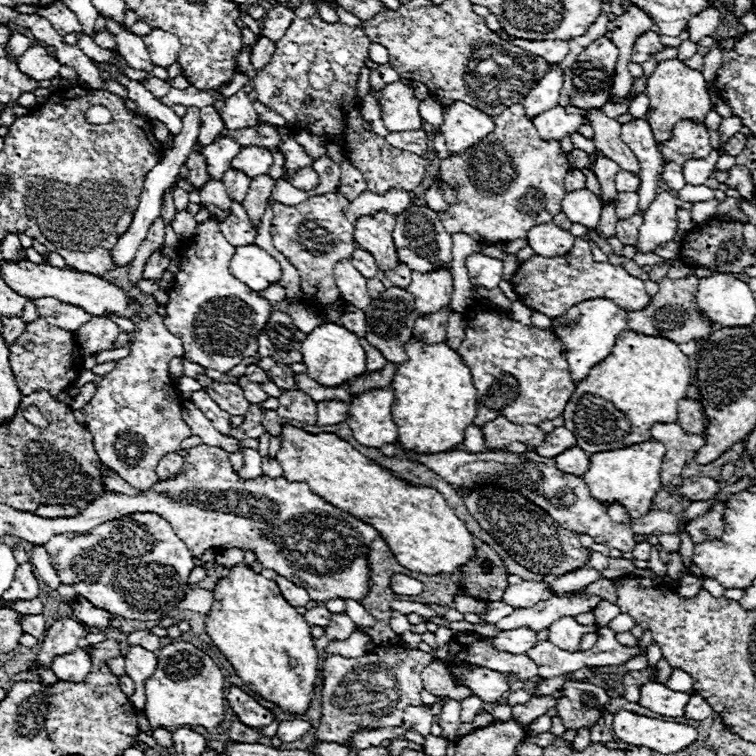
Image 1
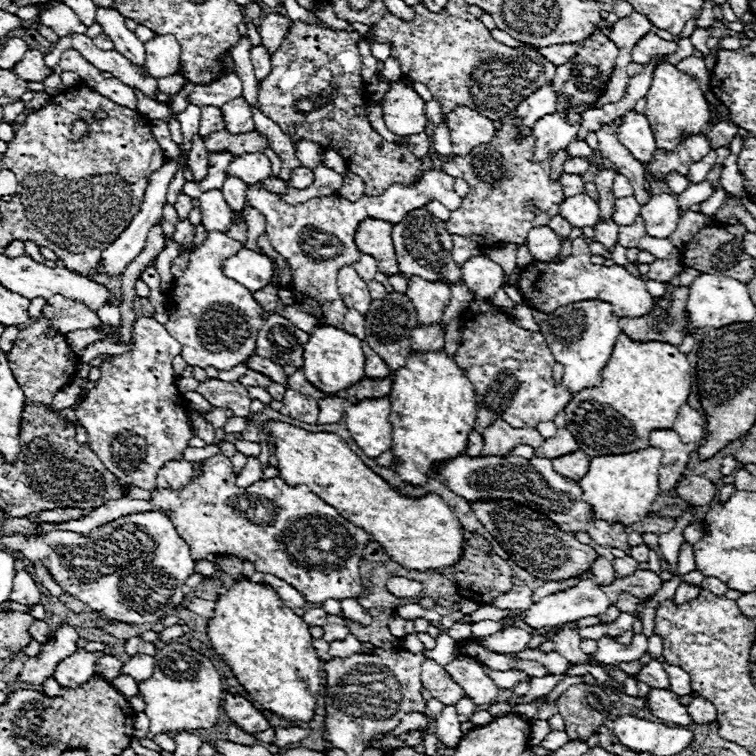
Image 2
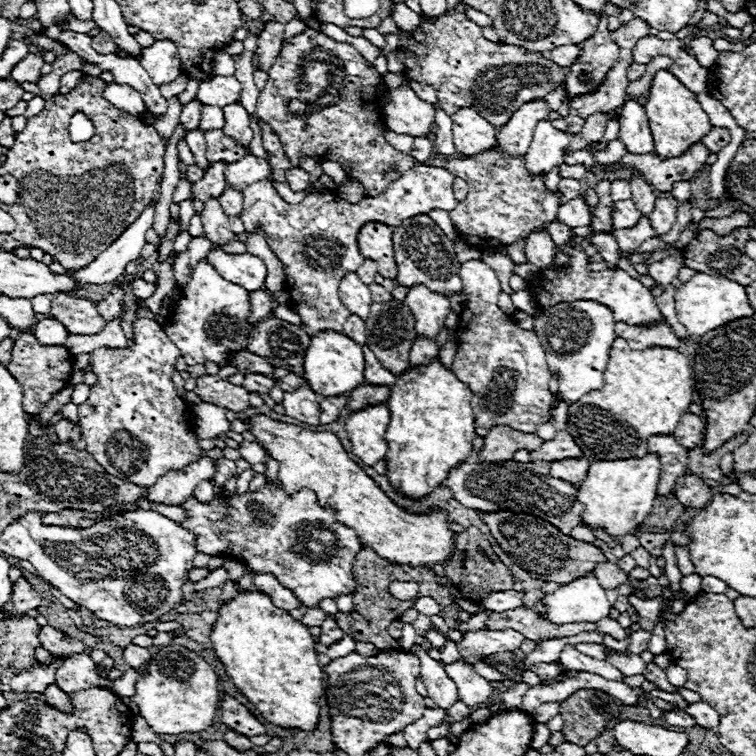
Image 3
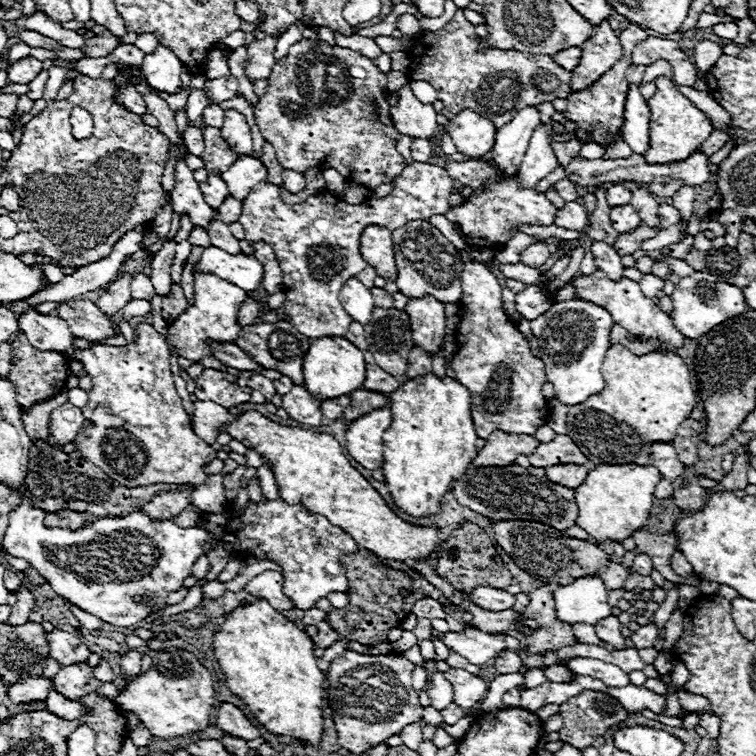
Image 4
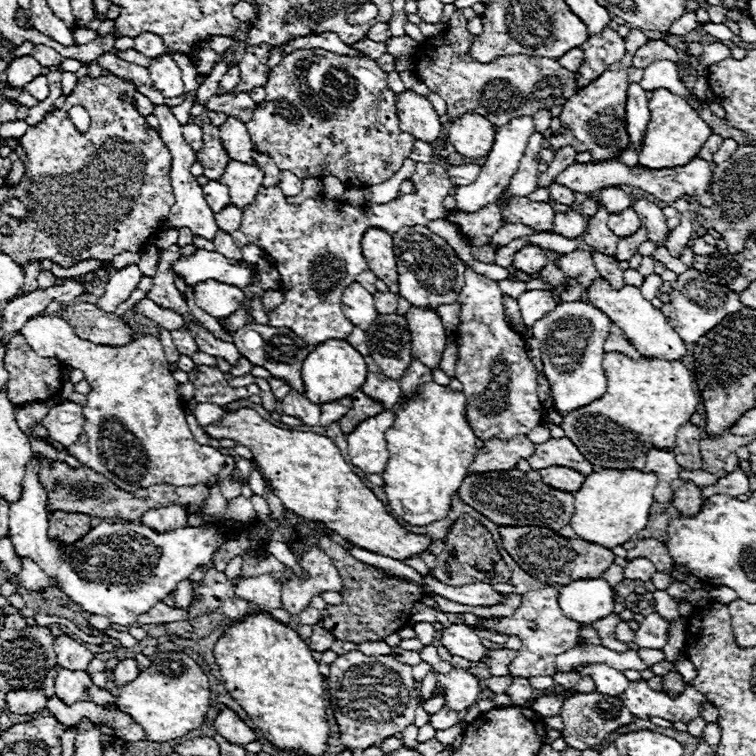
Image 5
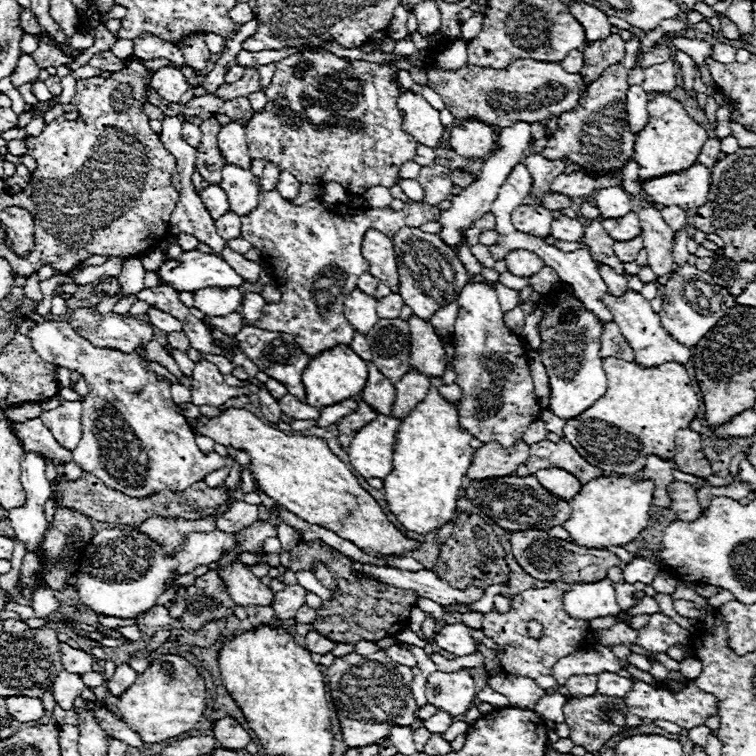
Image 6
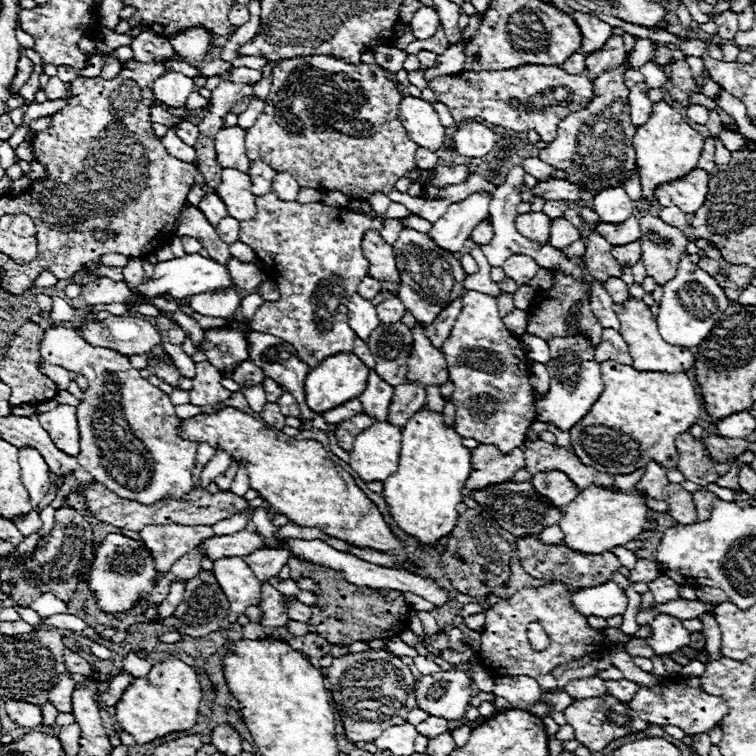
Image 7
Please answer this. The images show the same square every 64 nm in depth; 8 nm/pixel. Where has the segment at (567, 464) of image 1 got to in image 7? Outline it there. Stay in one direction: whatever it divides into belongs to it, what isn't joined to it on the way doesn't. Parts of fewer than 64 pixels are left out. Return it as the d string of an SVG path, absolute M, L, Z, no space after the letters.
M538 472L538 476L532 478L532 486L554 508L560 510L566 510L566 506L578 496L576 484L570 482L570 478L566 478L562 472Z

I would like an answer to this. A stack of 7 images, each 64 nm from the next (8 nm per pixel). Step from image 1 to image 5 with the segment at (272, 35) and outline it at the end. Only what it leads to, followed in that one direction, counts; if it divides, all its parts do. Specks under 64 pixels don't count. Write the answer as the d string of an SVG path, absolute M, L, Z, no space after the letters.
M262 44L262 48L246 48L244 54L240 56L240 84L234 88L234 92L252 92L258 86L266 84L266 62L268 62L268 52Z

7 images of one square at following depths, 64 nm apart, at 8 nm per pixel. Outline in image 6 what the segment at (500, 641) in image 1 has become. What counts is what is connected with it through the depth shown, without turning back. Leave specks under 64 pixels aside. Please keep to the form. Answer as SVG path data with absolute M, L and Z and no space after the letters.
M448 624L444 626L436 636L434 636L434 644L442 650L448 650L456 656L468 656L476 652L476 644L470 638L470 628L466 628L464 624Z

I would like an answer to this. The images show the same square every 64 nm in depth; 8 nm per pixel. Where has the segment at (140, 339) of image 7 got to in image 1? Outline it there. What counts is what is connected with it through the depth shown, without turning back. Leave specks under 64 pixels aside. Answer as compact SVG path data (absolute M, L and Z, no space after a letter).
M38 298L36 310L48 324L54 324L56 328L64 328L68 332L76 332L80 326L92 320L86 310L72 304L64 304L56 298Z

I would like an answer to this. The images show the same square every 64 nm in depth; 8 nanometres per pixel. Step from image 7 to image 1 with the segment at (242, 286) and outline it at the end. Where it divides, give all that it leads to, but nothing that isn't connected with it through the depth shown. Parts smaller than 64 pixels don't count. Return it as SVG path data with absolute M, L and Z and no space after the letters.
M208 182L202 190L200 190L200 206L206 206L214 220L224 222L230 216L230 198L226 194L226 188L222 182Z

